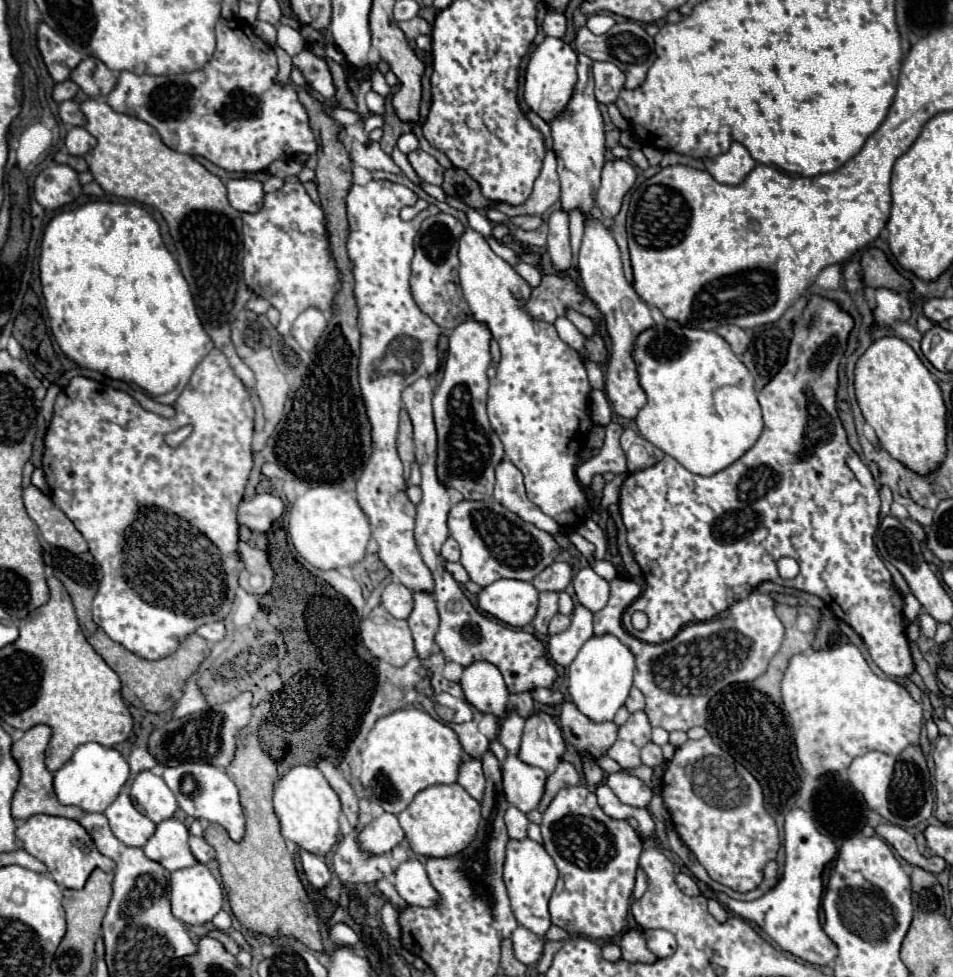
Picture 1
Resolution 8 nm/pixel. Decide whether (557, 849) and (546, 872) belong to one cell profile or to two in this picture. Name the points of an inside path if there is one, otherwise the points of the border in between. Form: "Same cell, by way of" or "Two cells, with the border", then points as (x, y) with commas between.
Two cells, with the border (541, 843), (548, 852), (548, 855), (554, 860), (559, 873), (549, 902), (549, 912), (553, 924)

